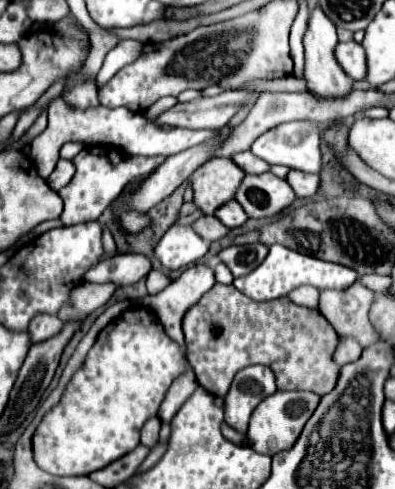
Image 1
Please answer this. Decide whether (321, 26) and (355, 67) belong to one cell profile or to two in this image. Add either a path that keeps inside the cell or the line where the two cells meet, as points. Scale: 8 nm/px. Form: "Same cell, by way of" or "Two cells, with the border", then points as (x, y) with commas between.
Two cells, with the border (340, 39), (338, 41), (337, 47), (335, 48), (335, 58), (338, 58), (339, 64), (342, 65), (343, 70), (352, 78), (352, 80)

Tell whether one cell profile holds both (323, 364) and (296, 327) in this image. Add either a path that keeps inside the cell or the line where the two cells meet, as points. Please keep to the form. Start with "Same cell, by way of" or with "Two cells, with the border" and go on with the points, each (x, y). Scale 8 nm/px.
Same cell, by way of (313, 344)

